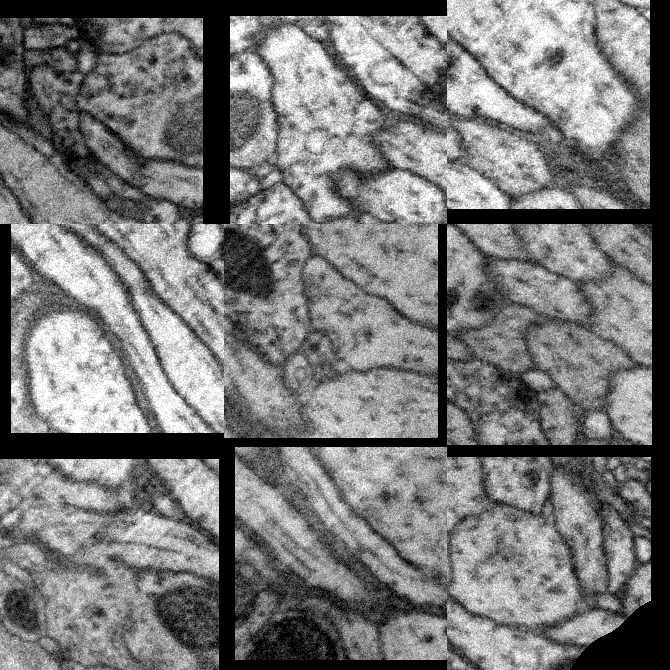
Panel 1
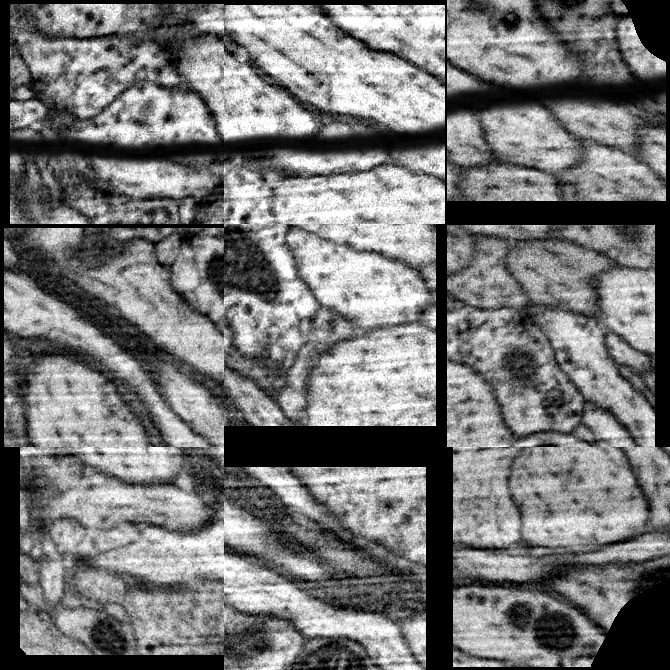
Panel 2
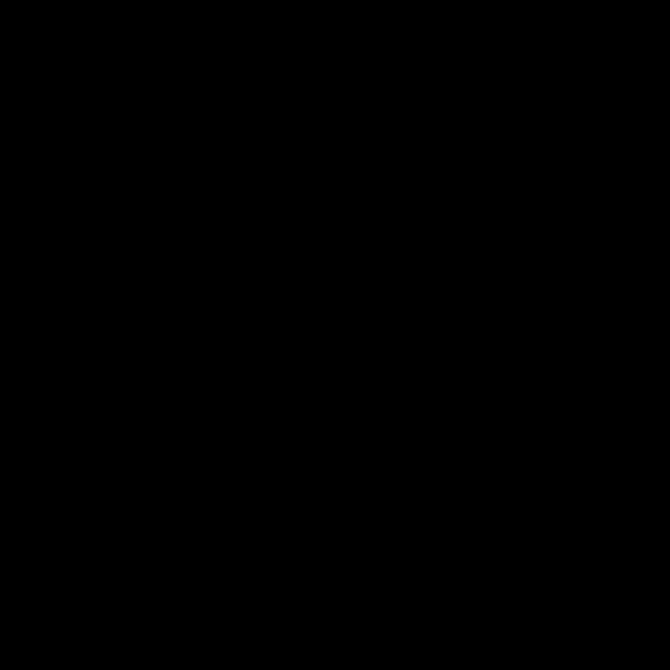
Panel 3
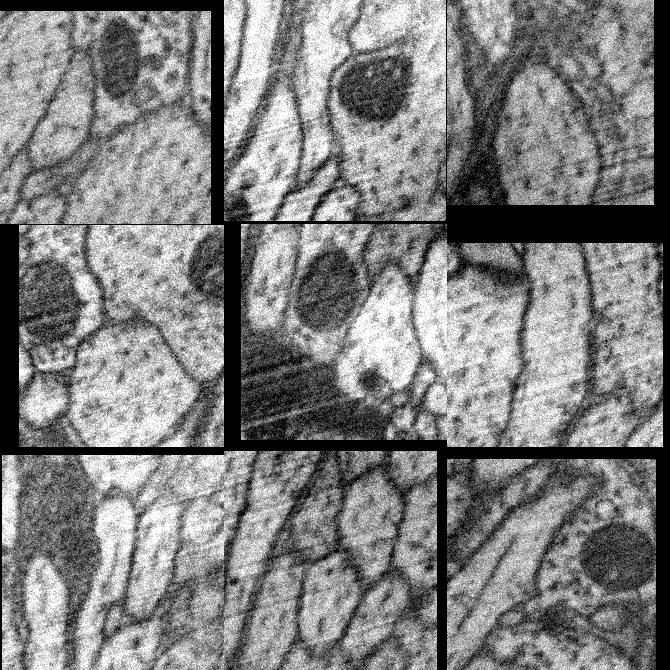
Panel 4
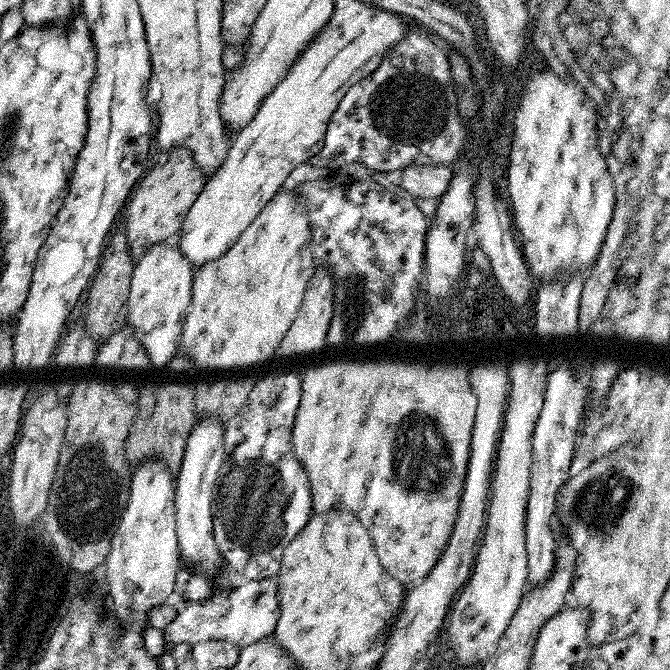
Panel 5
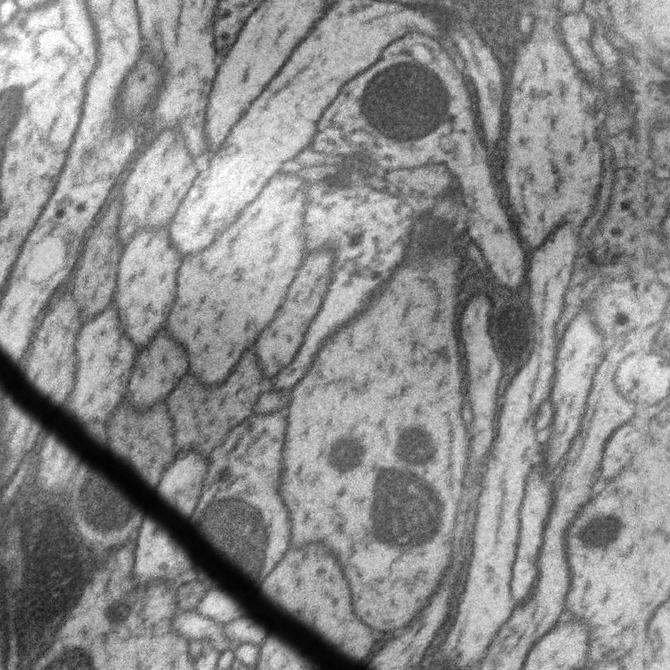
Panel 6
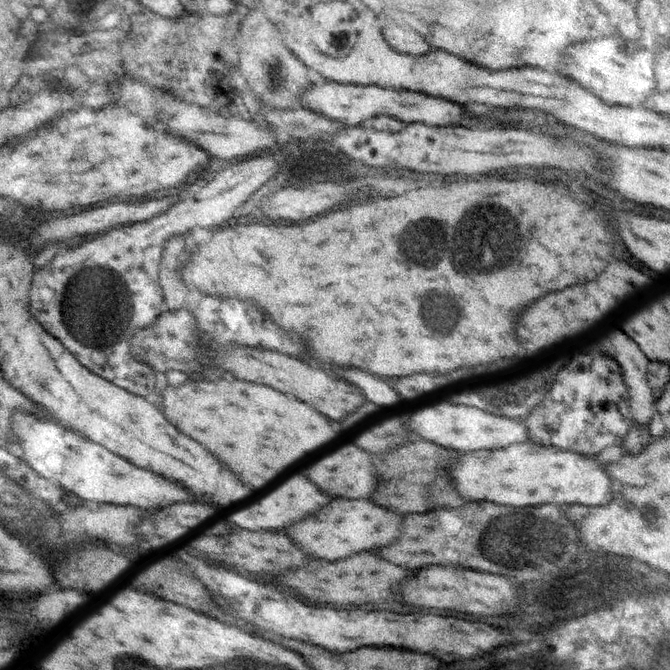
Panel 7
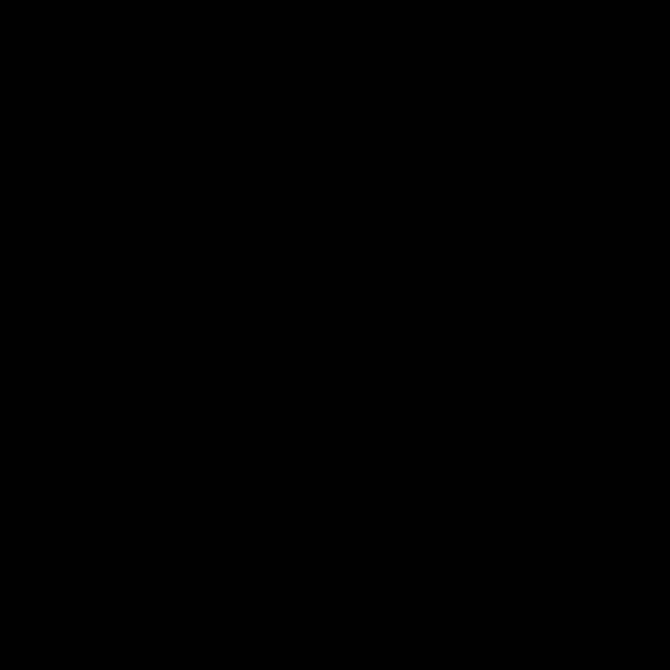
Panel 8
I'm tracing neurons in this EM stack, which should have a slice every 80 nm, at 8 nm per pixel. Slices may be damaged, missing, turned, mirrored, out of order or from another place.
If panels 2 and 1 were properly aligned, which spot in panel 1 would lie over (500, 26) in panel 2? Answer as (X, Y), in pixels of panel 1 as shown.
(549, 54)

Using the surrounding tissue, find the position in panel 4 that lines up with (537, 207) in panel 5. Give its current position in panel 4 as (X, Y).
(521, 169)

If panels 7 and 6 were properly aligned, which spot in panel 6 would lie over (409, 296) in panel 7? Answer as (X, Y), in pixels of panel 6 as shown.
(363, 424)

